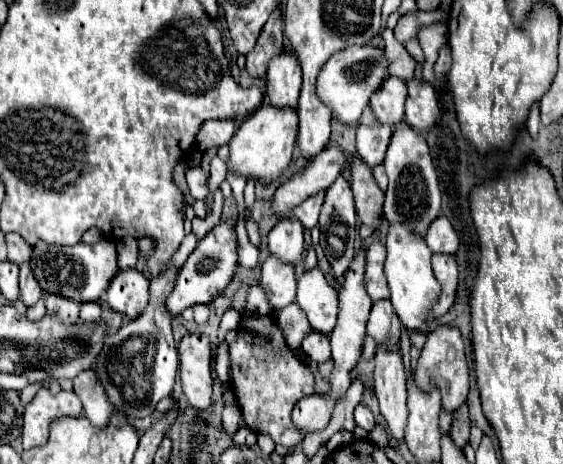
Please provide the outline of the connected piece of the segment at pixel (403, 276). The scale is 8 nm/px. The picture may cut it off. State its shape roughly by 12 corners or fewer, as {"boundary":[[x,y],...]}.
{"boundary":[[390,226],[384,270],[404,328],[426,322],[440,284],[424,238]]}

